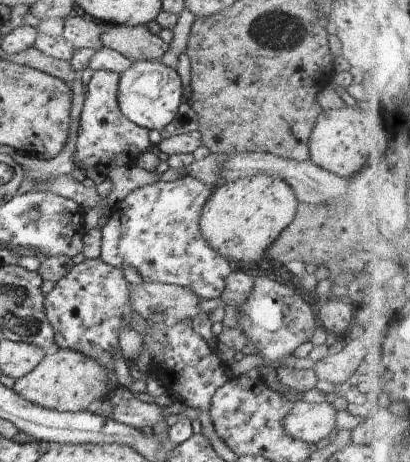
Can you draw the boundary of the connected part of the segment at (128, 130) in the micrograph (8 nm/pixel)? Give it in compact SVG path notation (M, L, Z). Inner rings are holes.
M97 70L92 76L87 97L80 113L81 127L75 141L75 165L94 167L96 171L107 173L117 167L133 166L136 159L151 147L149 130L129 121L119 109L117 92L120 75L116 72Z

